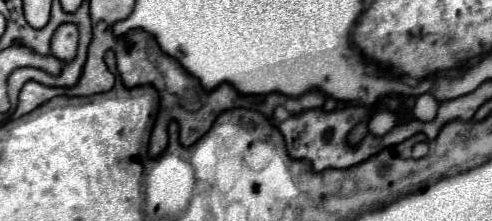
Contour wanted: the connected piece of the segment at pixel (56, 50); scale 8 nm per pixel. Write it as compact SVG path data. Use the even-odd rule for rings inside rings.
M67 22L59 26L59 30L55 30L51 38L51 54L63 62L71 62L77 52L77 38L79 38L79 32L75 24Z

